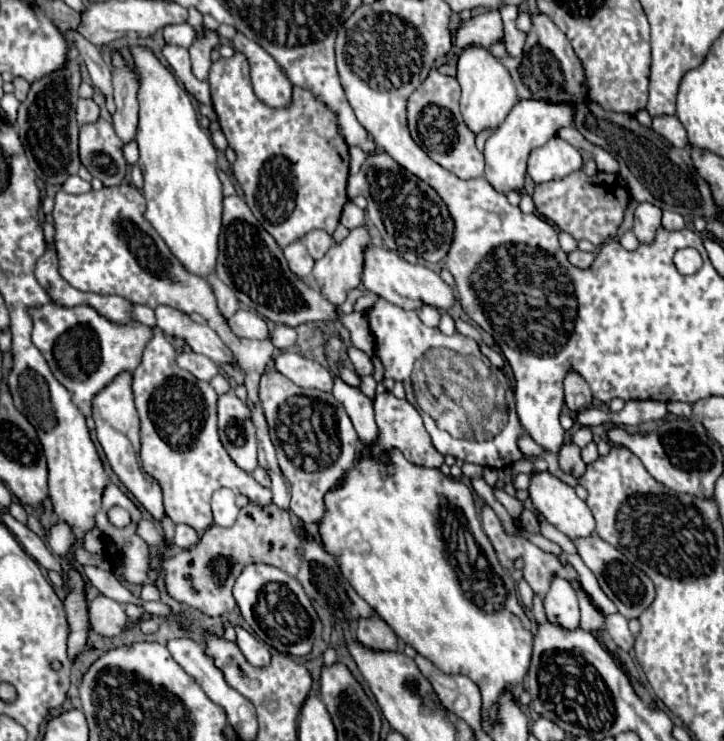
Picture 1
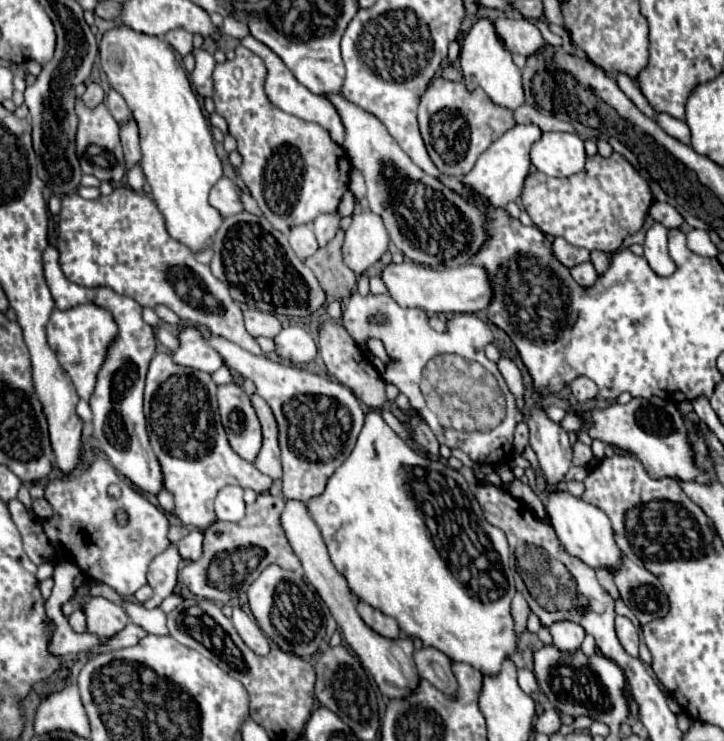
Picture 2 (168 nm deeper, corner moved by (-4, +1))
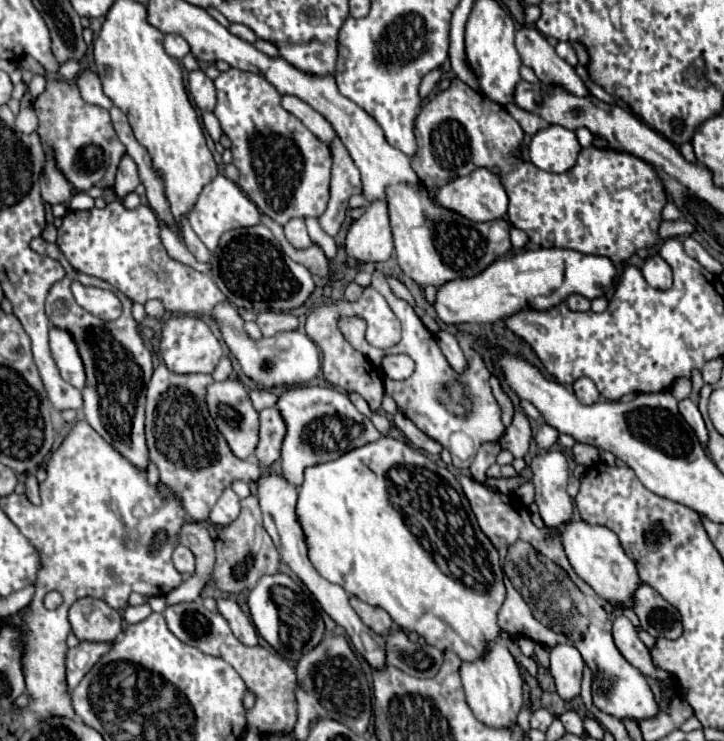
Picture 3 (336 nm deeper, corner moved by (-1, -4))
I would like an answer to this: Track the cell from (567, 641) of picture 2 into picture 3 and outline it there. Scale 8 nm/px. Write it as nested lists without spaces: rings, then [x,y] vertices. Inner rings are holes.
[[[556,645],[550,651],[550,673],[556,683],[556,693],[570,703],[580,695],[584,661],[576,647],[572,645]]]

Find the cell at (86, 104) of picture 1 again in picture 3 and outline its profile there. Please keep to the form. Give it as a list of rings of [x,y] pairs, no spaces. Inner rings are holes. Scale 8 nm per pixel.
[[[90,69],[82,71],[78,77],[76,77],[76,85],[80,89],[80,95],[86,103],[92,103],[92,105],[98,105],[98,107],[104,107],[104,109],[110,109],[114,103],[104,95],[102,91],[102,83],[98,79],[98,75]]]

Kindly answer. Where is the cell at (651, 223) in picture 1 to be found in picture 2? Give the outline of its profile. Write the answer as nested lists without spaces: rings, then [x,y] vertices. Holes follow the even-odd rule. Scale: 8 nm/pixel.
[[[659,222],[645,232],[645,258],[659,276],[669,276],[677,270],[675,262],[667,254],[667,228]]]

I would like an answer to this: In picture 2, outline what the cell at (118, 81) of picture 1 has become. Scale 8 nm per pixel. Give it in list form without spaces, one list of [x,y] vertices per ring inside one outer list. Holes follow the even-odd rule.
[[[133,118],[127,122],[119,124],[119,134],[121,134],[121,144],[127,160],[127,168],[137,164],[141,160],[141,150],[139,150],[139,126]]]

